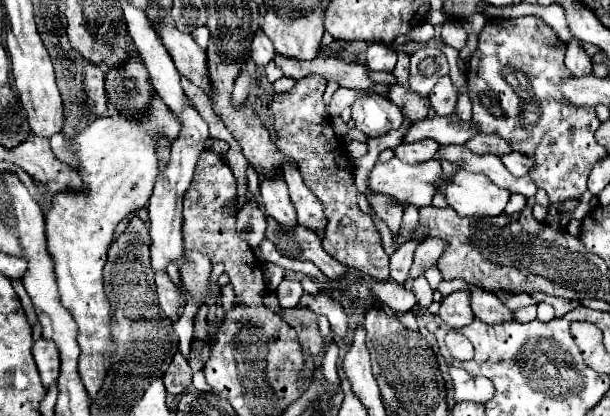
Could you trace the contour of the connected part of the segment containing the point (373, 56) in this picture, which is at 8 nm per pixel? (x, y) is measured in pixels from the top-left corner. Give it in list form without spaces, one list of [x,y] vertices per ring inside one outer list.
[[[374,43],[366,51],[366,65],[372,71],[392,71],[396,65],[396,51],[382,43]]]

